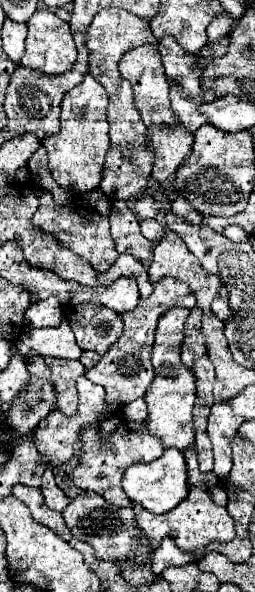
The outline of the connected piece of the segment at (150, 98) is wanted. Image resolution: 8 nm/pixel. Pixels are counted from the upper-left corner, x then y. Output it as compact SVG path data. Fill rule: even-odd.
M138 46L128 50L122 60L120 60L120 72L122 76L132 84L134 88L134 100L136 100L136 108L142 114L142 122L148 128L160 128L160 126L168 126L168 128L178 128L182 126L180 120L176 118L176 114L170 108L170 100L168 100L168 80L162 68L162 58L160 52L154 46Z

